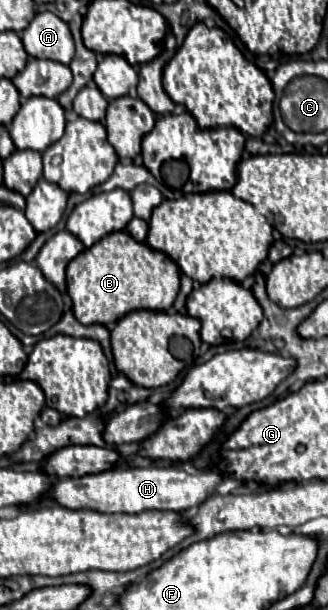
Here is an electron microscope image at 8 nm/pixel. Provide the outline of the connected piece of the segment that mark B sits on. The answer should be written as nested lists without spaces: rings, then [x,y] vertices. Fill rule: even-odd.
[[[125,230],[111,232],[77,254],[67,266],[67,292],[81,324],[117,322],[131,310],[169,310],[179,292],[181,270],[167,254],[135,242]]]

